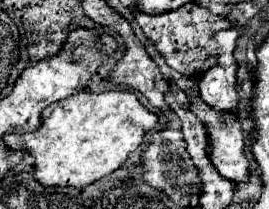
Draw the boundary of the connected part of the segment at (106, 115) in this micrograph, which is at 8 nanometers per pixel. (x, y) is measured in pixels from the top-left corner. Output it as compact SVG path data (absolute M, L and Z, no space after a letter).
M79 92L67 100L47 106L41 114L41 126L35 132L23 134L23 148L35 158L35 180L43 186L73 186L83 188L115 172L127 156L143 142L145 134L157 124L157 116L149 112L133 92Z

